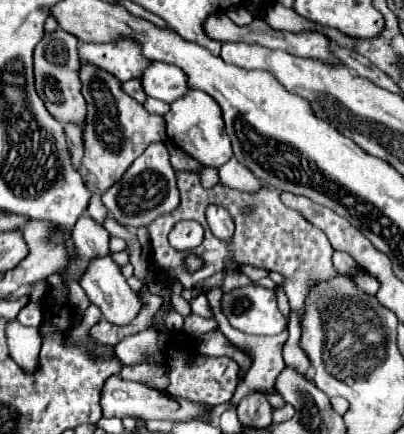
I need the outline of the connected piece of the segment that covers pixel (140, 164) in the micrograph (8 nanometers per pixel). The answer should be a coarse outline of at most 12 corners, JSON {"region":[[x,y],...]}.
{"region":[[153,143],[103,193],[123,227],[179,205],[177,175]]}

